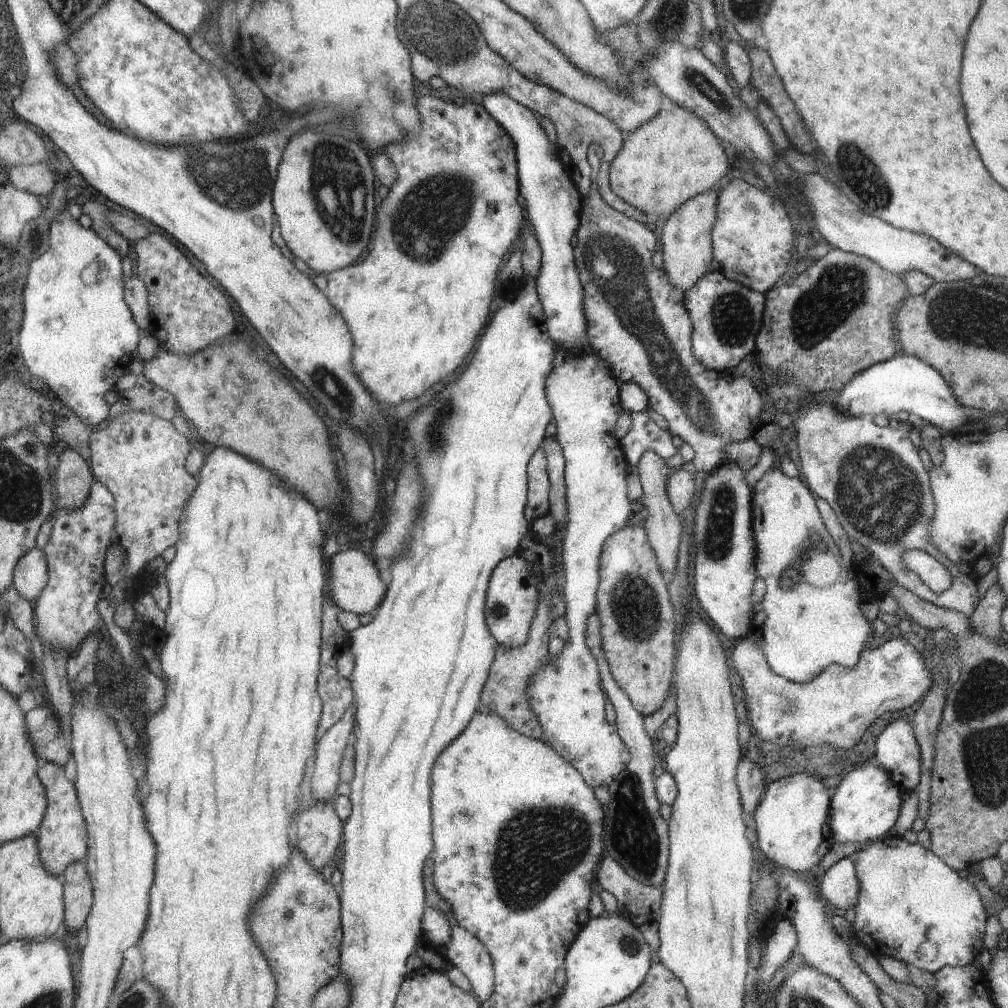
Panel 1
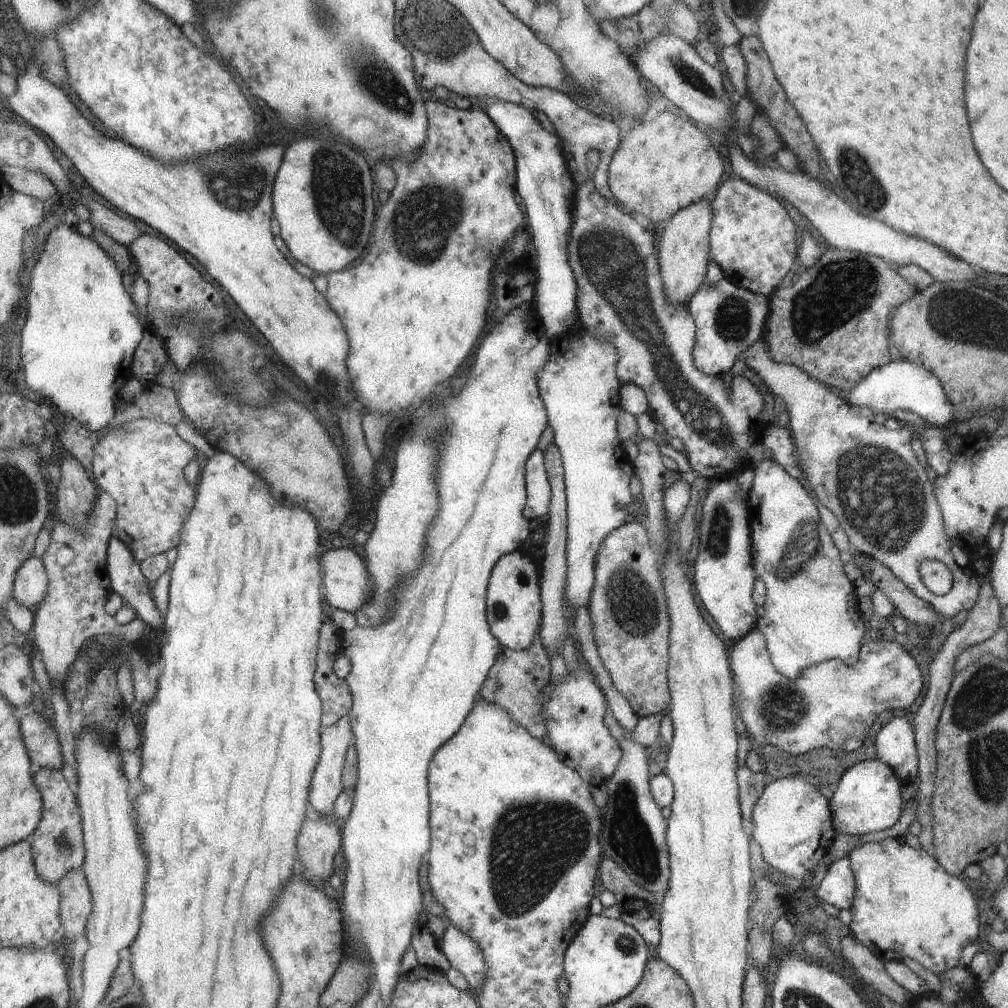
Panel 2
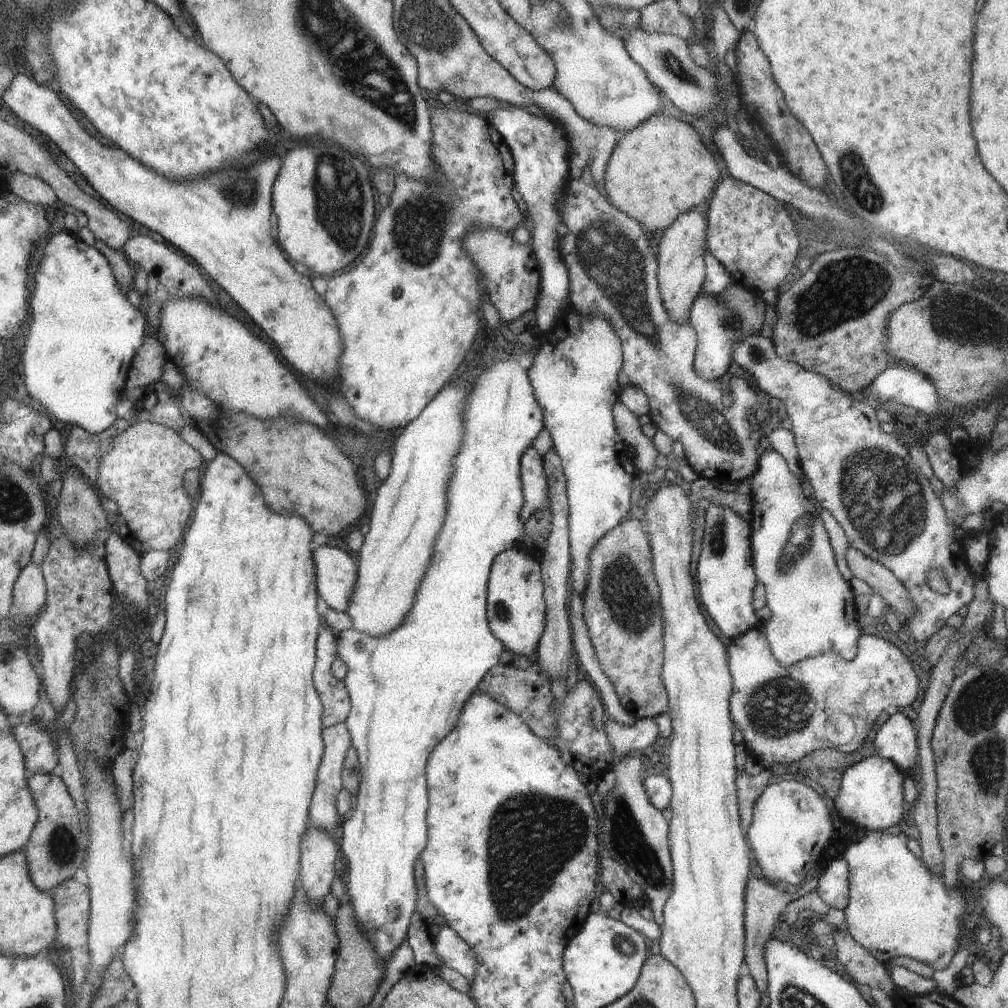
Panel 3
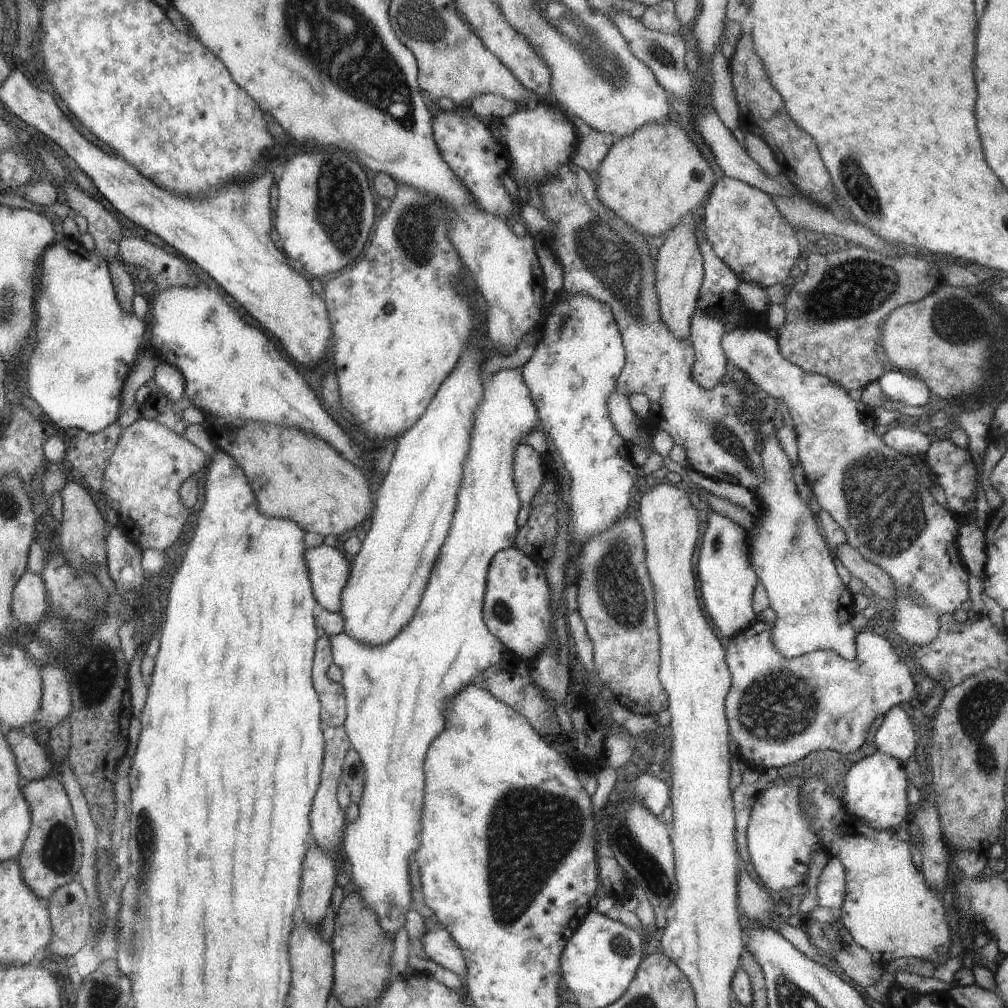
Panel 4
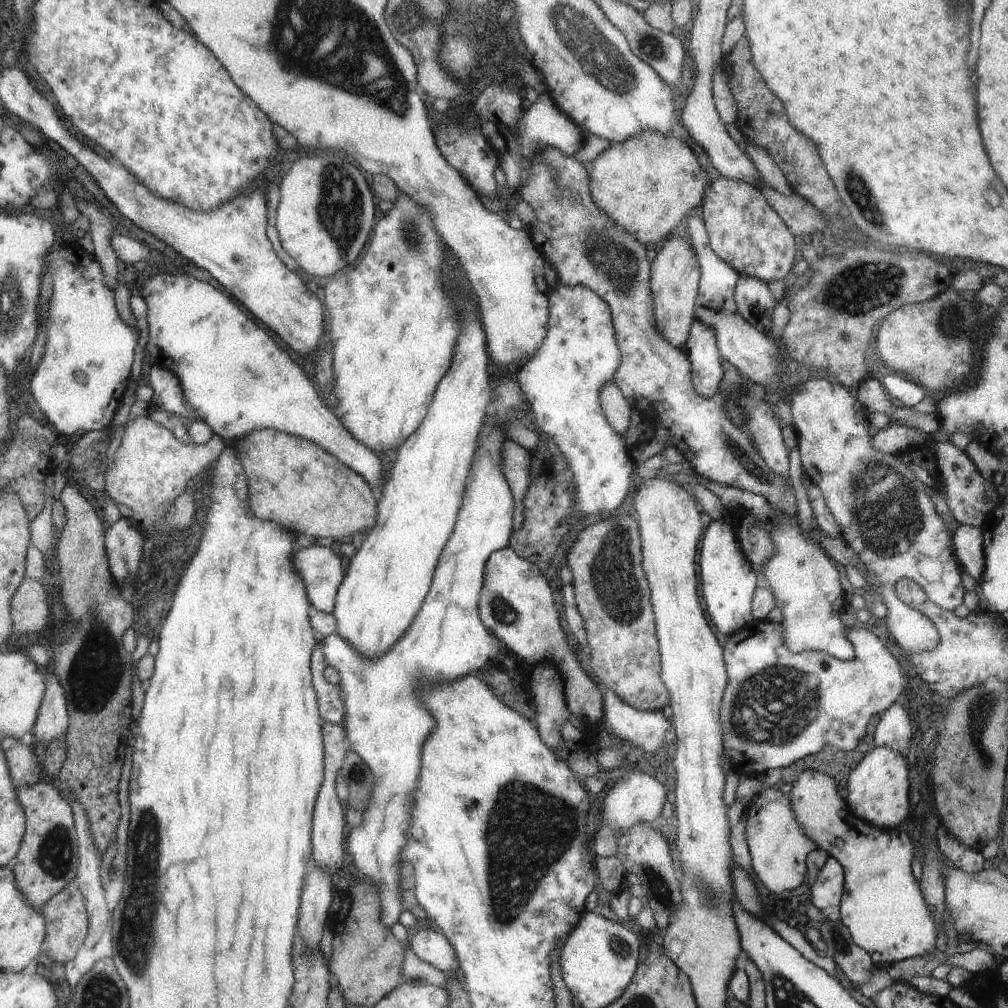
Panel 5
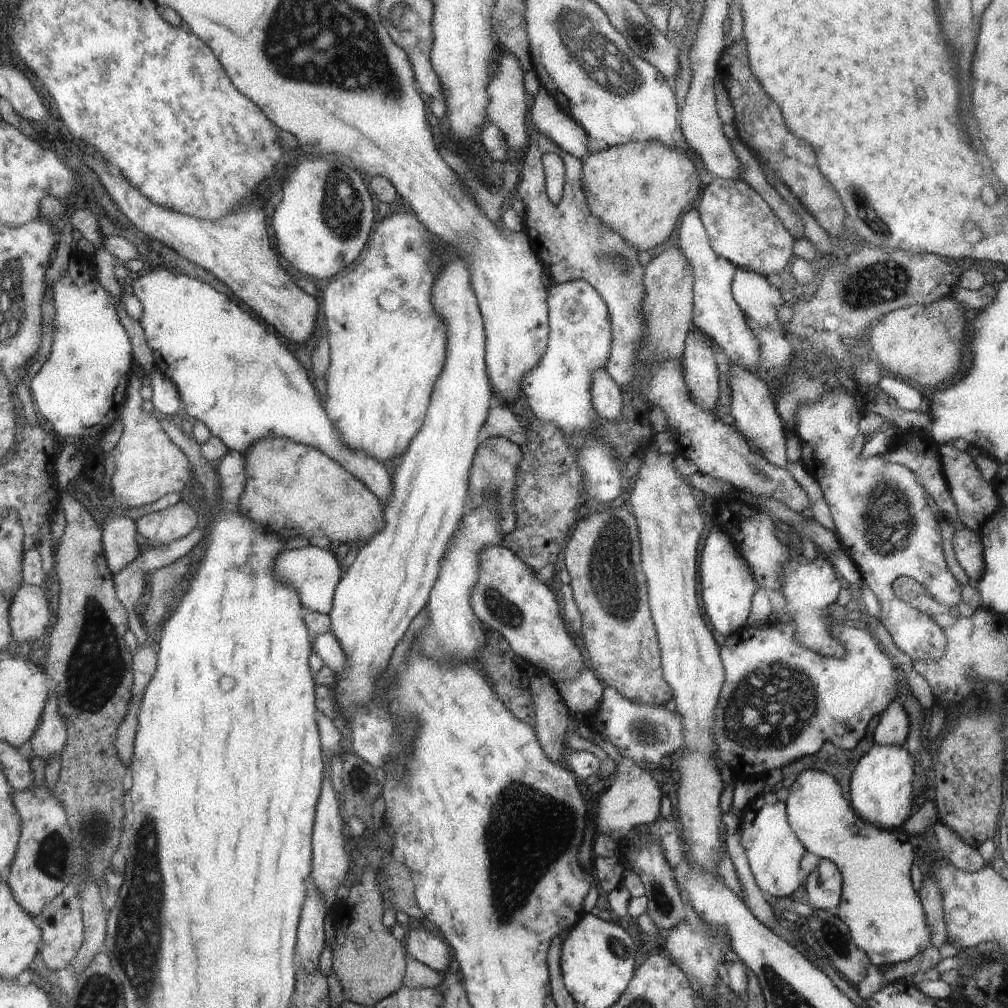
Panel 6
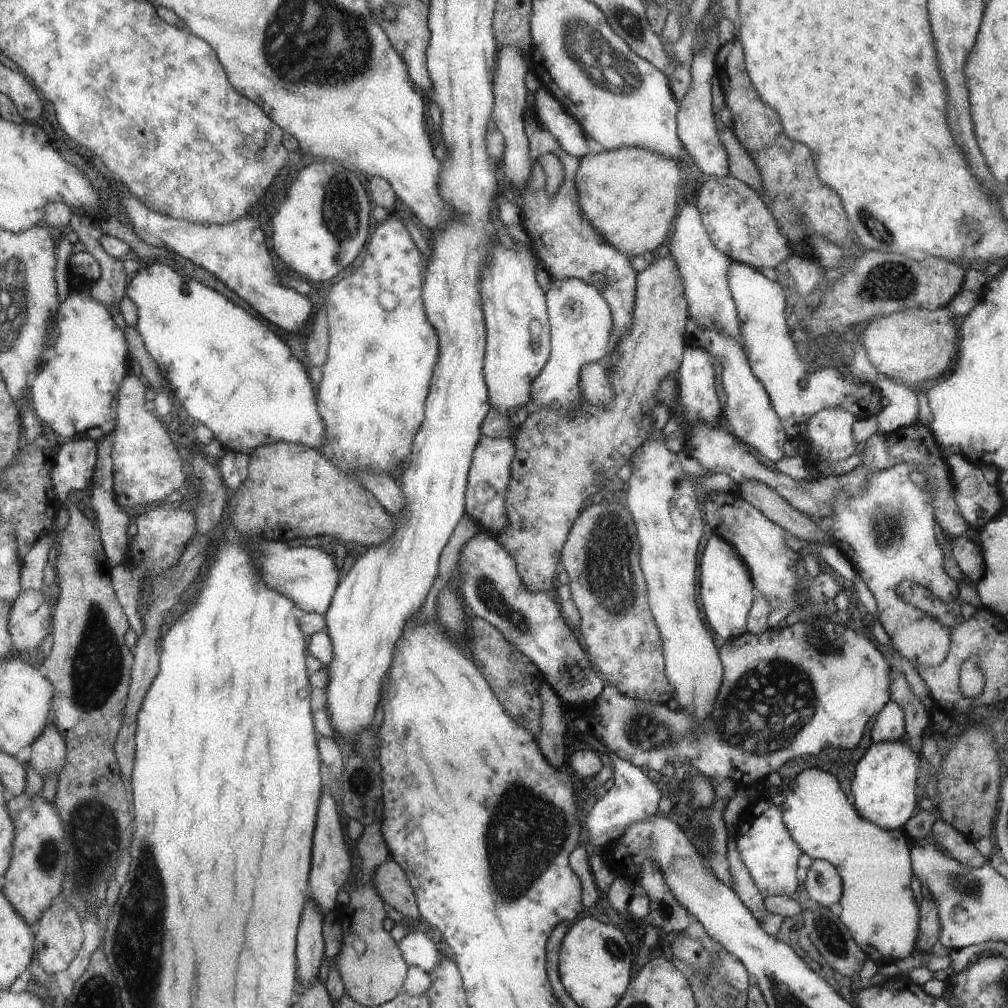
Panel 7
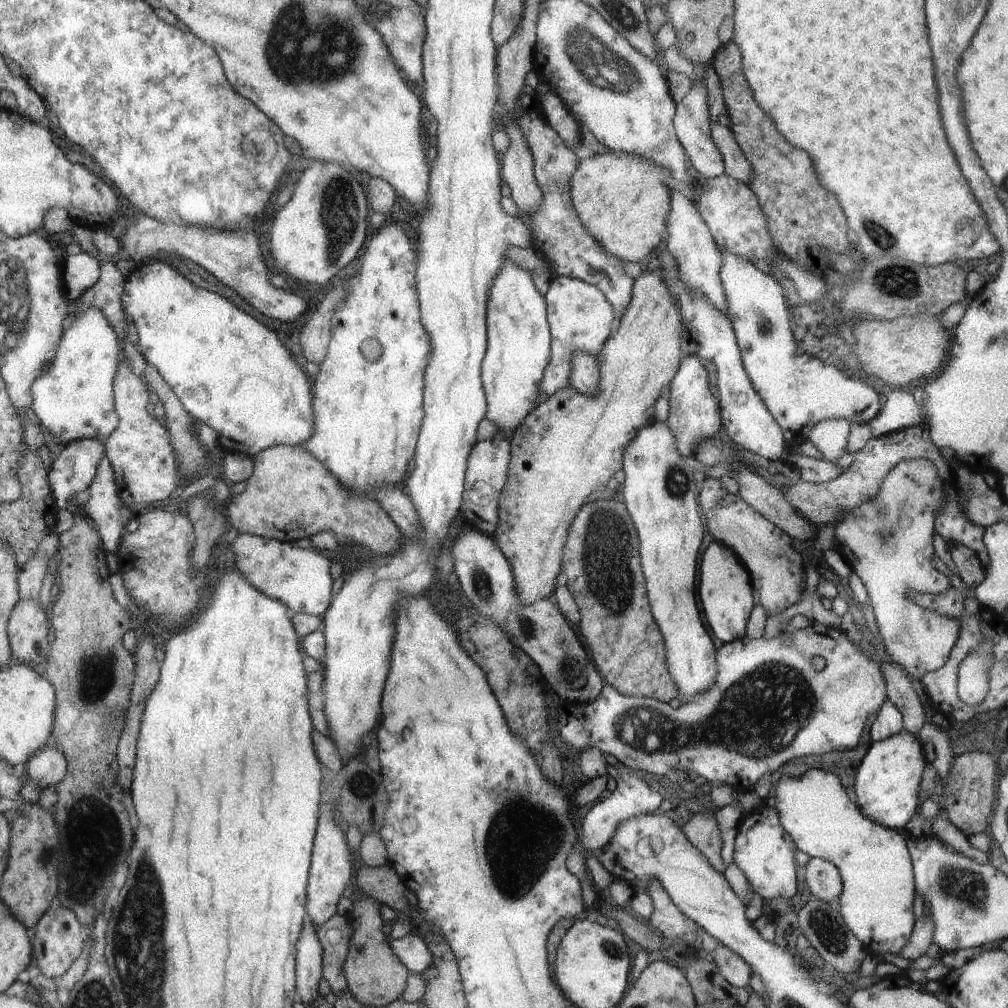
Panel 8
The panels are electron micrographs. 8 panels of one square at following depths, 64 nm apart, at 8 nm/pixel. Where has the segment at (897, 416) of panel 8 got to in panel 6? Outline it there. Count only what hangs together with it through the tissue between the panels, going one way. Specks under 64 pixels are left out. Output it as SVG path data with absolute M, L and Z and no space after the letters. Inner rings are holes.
M883 374L879 380L878 388L886 394L887 398L897 401L898 410L904 412L916 412L922 404L921 387L911 382Z

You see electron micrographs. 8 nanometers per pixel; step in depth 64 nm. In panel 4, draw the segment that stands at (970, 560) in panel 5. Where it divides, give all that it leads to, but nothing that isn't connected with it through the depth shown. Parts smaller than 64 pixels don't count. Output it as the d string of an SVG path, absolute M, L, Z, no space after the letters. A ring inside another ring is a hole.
M975 523L960 524L956 544L966 570L972 577L982 577L987 561L986 539L983 531Z

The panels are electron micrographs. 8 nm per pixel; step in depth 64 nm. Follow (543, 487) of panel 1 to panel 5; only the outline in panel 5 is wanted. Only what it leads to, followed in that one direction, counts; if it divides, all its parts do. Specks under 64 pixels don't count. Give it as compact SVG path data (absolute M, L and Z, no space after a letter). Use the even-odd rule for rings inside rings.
M507 439L502 444L502 472L504 478L512 490L512 498L516 501L515 511L512 516L512 530L520 530L522 528L522 520L524 520L524 512L520 510L526 492L530 488L530 451L522 448L516 442Z

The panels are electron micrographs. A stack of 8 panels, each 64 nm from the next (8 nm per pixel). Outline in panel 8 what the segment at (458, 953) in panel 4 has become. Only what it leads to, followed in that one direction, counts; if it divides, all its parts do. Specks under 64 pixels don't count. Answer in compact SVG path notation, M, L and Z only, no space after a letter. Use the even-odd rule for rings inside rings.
M408 933L396 939L389 936L390 948L411 973L424 972L432 962L432 954L418 933Z

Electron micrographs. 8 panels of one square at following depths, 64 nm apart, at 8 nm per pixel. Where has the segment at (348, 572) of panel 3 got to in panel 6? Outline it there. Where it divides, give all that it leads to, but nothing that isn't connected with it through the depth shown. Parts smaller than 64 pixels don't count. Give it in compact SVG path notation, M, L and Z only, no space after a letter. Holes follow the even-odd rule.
M309 544L299 549L284 548L278 556L280 556L280 560L276 560L278 562L276 574L282 578L282 584L286 584L298 592L304 608L325 615L330 614L336 587L345 571L341 560L336 556L336 550L333 547L319 548Z

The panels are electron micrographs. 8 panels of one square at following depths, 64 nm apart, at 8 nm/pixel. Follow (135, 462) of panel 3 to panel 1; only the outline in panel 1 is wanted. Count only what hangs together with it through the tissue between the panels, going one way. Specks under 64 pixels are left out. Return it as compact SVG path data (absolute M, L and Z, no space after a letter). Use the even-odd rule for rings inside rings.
M130 410L100 428L90 436L89 465L96 480L114 497L114 541L124 548L128 560L126 575L106 594L108 601L117 605L125 599L125 589L134 583L139 570L179 541L182 510L194 494L197 479L185 467L192 442L154 413Z

